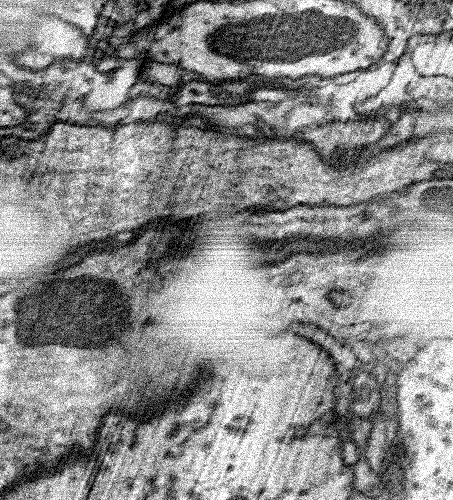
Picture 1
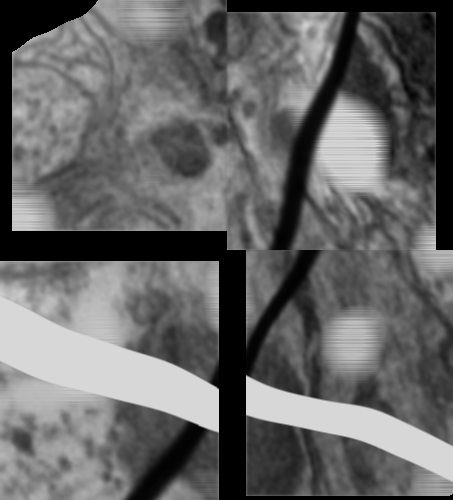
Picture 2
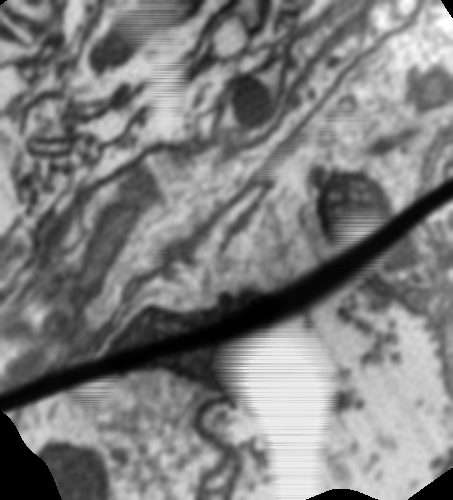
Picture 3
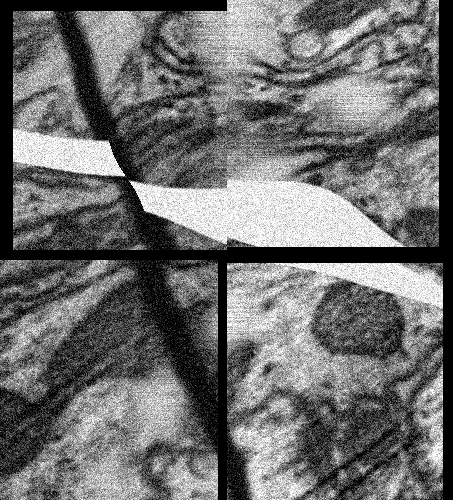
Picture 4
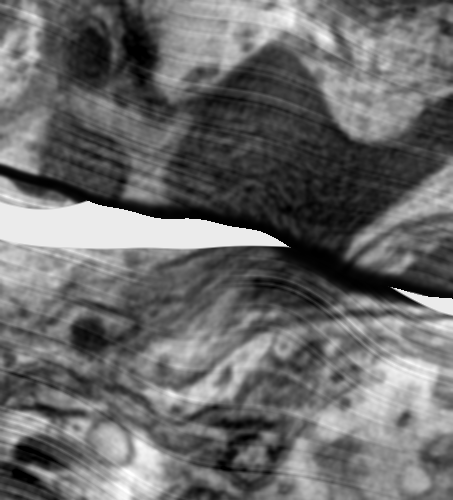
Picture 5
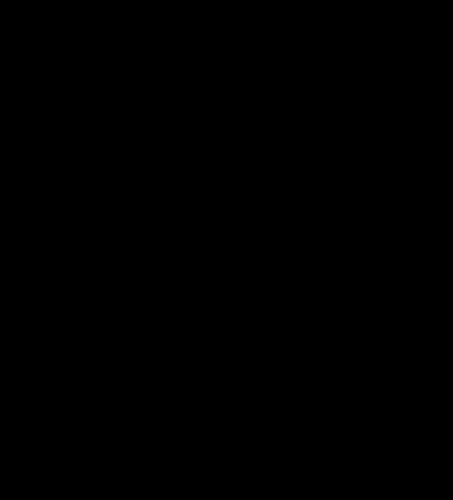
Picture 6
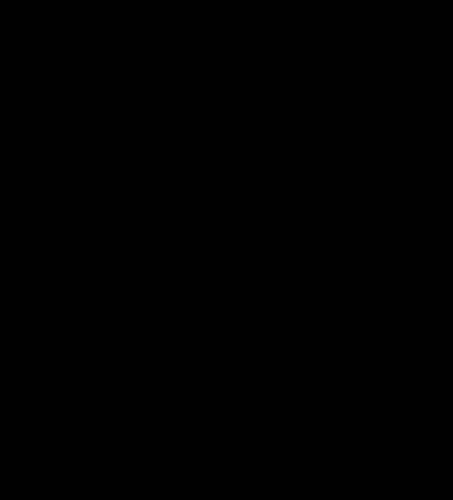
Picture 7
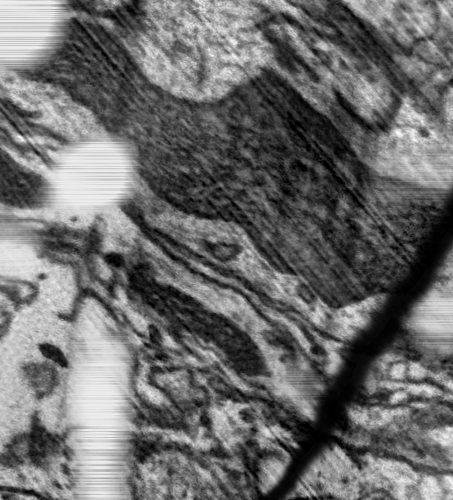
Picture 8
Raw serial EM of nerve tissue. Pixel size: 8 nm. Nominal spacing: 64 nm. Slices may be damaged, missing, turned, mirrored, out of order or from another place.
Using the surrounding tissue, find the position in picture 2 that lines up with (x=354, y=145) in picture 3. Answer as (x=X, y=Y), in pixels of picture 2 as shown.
(x=196, y=97)

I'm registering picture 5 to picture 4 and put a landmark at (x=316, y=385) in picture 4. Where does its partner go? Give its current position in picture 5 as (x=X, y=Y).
(x=128, y=123)

